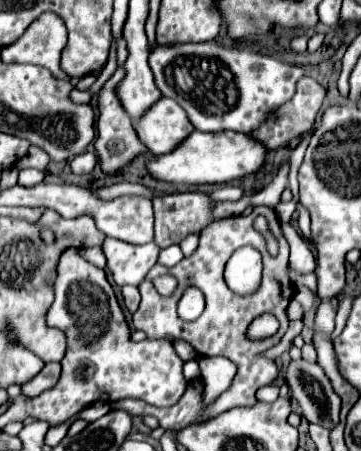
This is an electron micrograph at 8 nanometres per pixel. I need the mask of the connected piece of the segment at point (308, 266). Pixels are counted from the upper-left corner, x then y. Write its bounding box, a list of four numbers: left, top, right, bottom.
[280,222,316,272]

